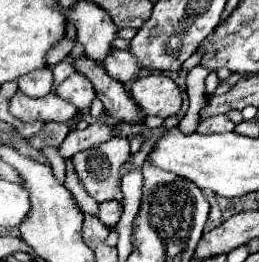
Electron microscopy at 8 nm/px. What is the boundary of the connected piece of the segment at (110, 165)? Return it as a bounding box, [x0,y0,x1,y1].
[72,137,130,201]

